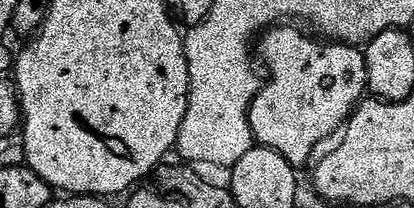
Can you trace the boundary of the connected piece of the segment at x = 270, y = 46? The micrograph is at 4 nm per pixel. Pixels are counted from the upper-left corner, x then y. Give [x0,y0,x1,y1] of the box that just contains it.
[248,23,368,167]

